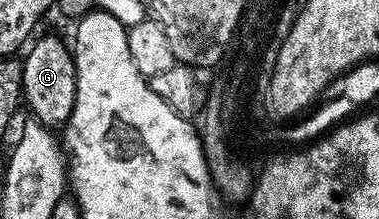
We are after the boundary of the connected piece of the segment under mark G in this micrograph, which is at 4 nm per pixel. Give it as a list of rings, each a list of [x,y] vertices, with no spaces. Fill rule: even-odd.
[[[46,34],[43,38],[35,37],[25,51],[26,59],[21,59],[22,65],[22,95],[25,105],[30,105],[29,113],[37,118],[47,128],[61,127],[70,119],[70,113],[76,100],[76,68],[74,67],[74,51],[62,38],[54,34]]]

